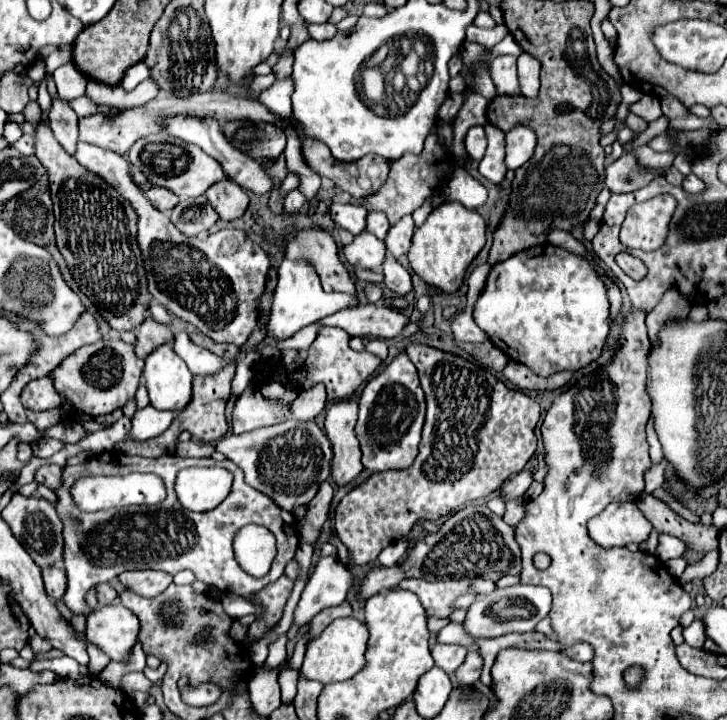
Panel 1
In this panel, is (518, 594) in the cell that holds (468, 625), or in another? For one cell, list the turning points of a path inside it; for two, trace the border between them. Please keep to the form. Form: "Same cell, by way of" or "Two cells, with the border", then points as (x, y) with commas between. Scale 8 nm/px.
Same cell, by way of (474, 616), (487, 601)

